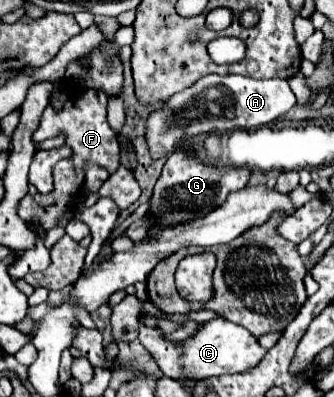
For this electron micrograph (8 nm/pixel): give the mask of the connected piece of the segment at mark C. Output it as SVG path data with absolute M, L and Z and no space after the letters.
M155 315L139 317L141 345L153 355L153 359L157 361L163 375L171 377L171 379L197 381L197 379L205 379L205 377L213 377L213 375L241 373L241 371L257 365L257 361L261 361L261 357L267 353L249 331L245 331L241 325L225 321L223 317L205 321L203 325L199 325L199 329L191 337L187 337L183 341L169 339L169 335L173 331L177 331L181 325L183 323L171 321L167 317L155 317Z

